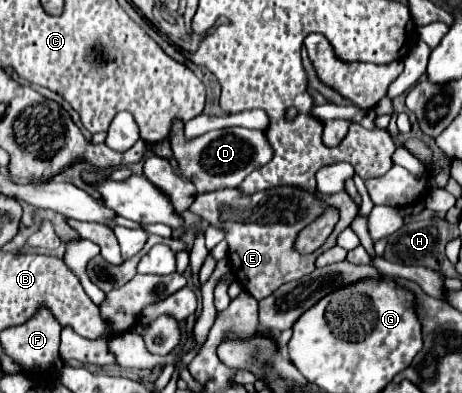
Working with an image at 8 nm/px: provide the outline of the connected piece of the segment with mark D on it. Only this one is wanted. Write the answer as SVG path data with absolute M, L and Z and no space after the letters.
M174 120L169 139L180 176L188 178L196 186L198 194L222 188L236 188L250 172L254 172L258 166L264 166L272 158L272 148L268 146L262 130L220 128L210 130L198 138L186 140L184 123L181 120Z

